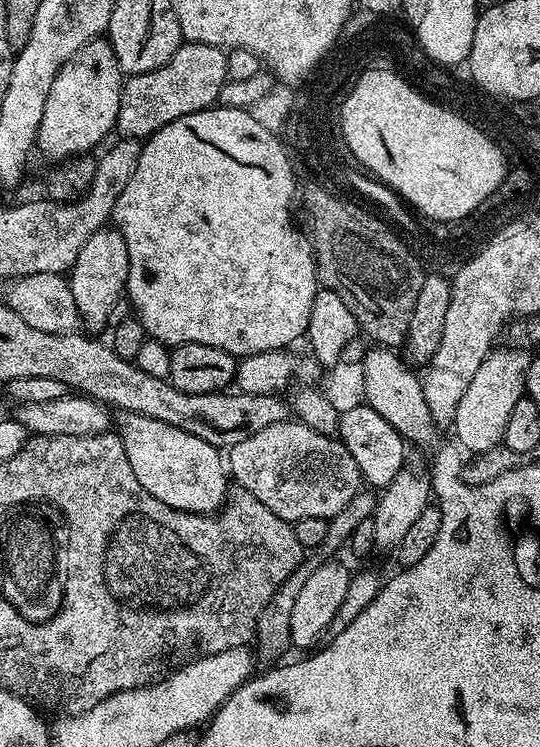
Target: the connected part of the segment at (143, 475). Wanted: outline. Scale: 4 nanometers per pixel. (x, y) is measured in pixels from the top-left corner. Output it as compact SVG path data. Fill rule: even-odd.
M126 412L119 418L118 435L126 450L126 459L130 461L130 470L134 470L134 478L138 478L138 486L142 486L146 494L154 494L158 502L166 502L166 506L183 512L212 514L223 505L230 491L230 476L226 471L226 460L221 449L194 434L186 434L186 430L178 430L178 426L170 426L170 422L146 418L146 414Z

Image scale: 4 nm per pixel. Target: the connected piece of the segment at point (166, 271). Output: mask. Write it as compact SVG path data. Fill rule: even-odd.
M213 106L203 108L200 112L194 114L186 114L182 118L178 118L174 122L170 122L166 126L162 126L152 136L147 137L143 141L140 149L140 157L136 160L134 170L130 174L130 182L126 182L126 190L122 190L122 194L118 194L118 202L112 211L111 223L117 232L122 234L122 238L126 242L126 250L128 251L128 287L126 289L126 299L132 306L136 319L142 322L145 333L153 340L160 340L163 344L175 346L178 344L201 344L202 346L214 346L218 350L226 350L231 356L243 358L253 356L259 352L275 352L277 350L287 349L288 344L292 344L296 339L303 337L308 331L308 323L310 322L310 306L314 306L314 294L318 291L318 281L316 279L316 256L312 252L312 241L307 235L304 236L298 229L292 225L292 195L296 192L297 177L291 168L291 162L287 160L286 147L282 143L281 137L277 133L271 132L264 126L260 126L258 122L250 118L246 112L238 112L235 108L226 108L223 106Z

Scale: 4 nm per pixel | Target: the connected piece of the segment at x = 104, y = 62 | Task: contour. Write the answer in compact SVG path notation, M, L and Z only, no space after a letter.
M97 38L82 46L61 66L54 78L54 86L50 86L50 94L46 94L46 110L42 110L42 122L36 135L35 147L38 152L40 148L46 159L59 162L68 159L69 156L91 153L95 144L103 145L109 139L108 131L111 133L116 126L121 87L122 73L118 66L118 58L114 58L114 50L109 46L107 39Z

